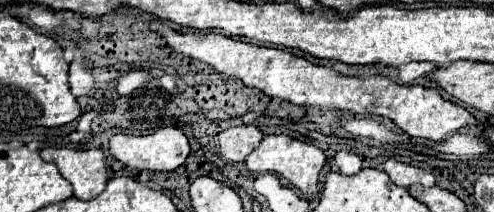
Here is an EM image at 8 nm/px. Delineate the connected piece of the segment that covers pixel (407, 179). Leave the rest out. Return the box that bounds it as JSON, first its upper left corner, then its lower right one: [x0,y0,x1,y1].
[384,158,434,188]

